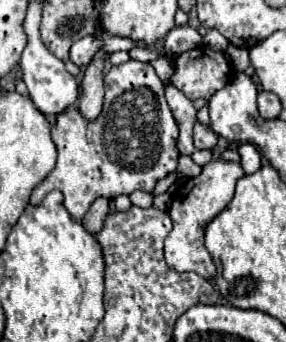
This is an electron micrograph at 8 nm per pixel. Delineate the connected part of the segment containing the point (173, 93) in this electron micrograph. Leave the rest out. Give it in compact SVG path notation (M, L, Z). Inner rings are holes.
M166 85L166 101L178 121L180 137L178 137L178 149L182 155L192 155L194 143L192 143L192 127L196 123L196 109L192 101L180 93L174 85Z

